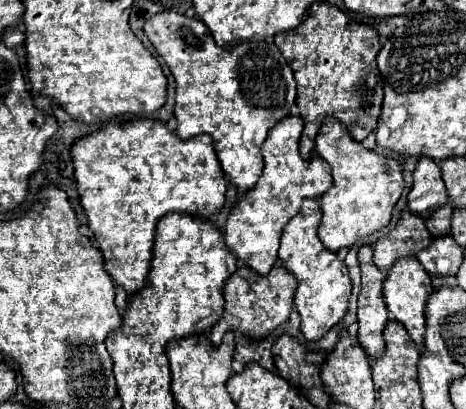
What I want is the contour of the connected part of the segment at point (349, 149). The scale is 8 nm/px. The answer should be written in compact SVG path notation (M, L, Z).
M326 118L318 138L316 152L332 166L334 184L320 198L322 222L318 226L318 236L322 244L336 252L342 246L352 246L362 236L388 226L392 210L404 190L404 178L400 172L400 162L392 156L382 156L374 150L366 150L360 142L354 142L346 126L336 118Z

